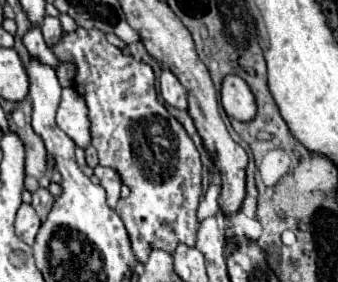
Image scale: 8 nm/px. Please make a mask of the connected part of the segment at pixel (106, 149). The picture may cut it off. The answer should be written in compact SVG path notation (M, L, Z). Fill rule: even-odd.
M76 28L72 34L64 32L62 42L58 46L52 46L52 52L60 62L70 60L76 64L74 88L82 94L88 106L92 146L98 152L100 164L114 168L120 174L122 182L130 188L130 196L122 198L114 210L128 230L136 260L144 264L148 260L148 252L154 248L172 254L178 244L194 246L198 230L196 208L202 196L200 152L186 134L184 126L164 108L164 104L158 102L152 68L140 60L134 60L132 56L122 54L122 50L112 46L106 40L106 34L102 34L100 30Z

